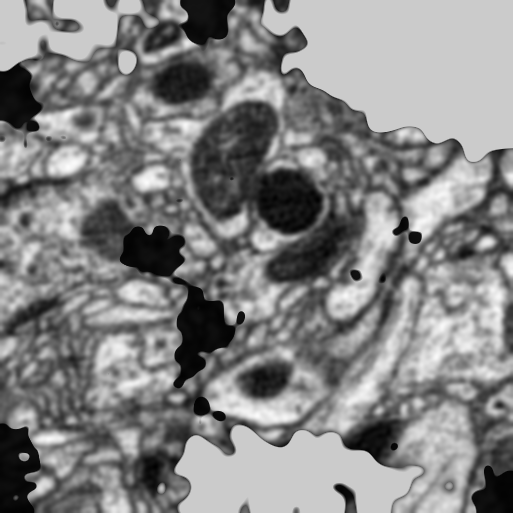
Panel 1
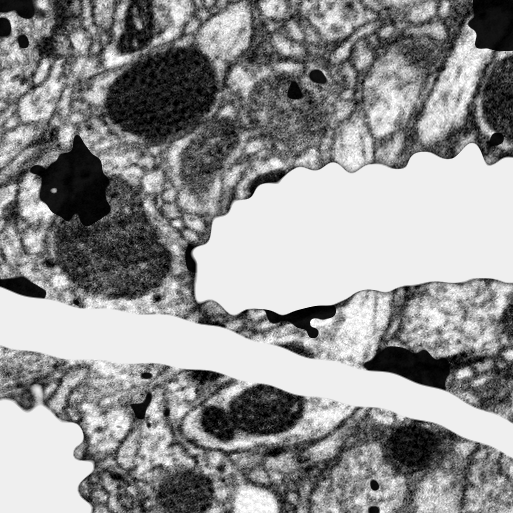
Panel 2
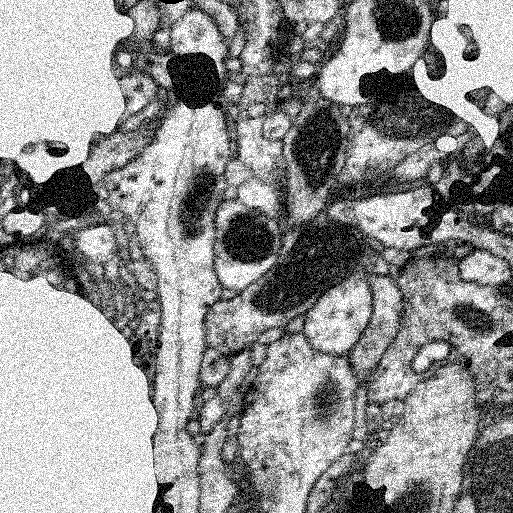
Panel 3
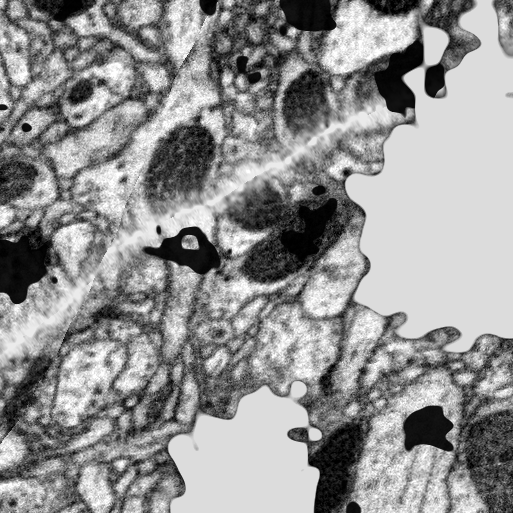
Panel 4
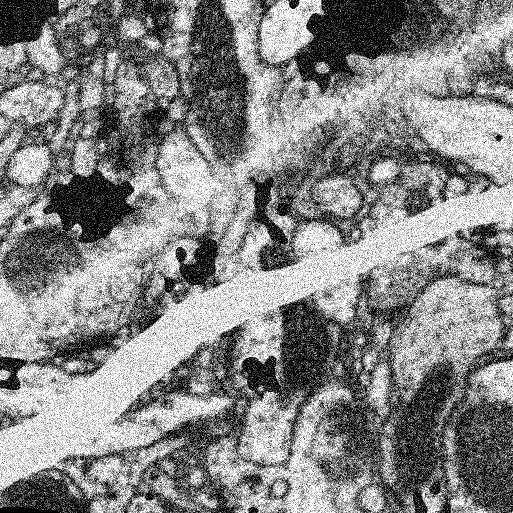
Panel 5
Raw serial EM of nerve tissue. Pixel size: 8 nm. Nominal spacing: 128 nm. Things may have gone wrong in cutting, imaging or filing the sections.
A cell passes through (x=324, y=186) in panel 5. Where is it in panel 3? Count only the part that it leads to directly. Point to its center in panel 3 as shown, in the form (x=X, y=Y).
(x=389, y=299)

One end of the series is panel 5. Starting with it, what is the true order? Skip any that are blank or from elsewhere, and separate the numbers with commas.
5, 3, 4, 1, 2

